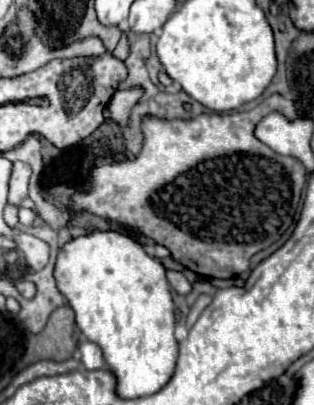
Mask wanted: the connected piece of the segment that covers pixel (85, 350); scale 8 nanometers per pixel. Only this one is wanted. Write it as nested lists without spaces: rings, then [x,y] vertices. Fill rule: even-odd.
[[[82,340],[78,346],[78,354],[80,354],[80,362],[86,370],[104,370],[104,358],[102,358],[102,350],[88,340]]]

